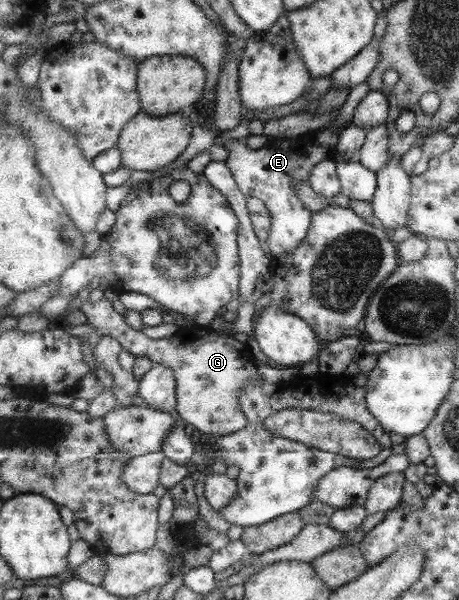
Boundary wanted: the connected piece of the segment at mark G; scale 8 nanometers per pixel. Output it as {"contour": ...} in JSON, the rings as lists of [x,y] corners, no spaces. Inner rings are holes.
{"contour":[[[106,298],[91,302],[85,300],[80,308],[99,334],[111,336],[122,343],[124,349],[133,356],[150,357],[157,364],[173,368],[177,380],[176,411],[186,422],[191,423],[205,435],[227,437],[248,426],[248,417],[240,406],[240,391],[247,382],[261,379],[258,361],[251,353],[247,342],[219,334],[209,327],[180,327],[171,336],[150,339],[141,330],[133,329],[124,314],[117,313],[113,303]]]}

